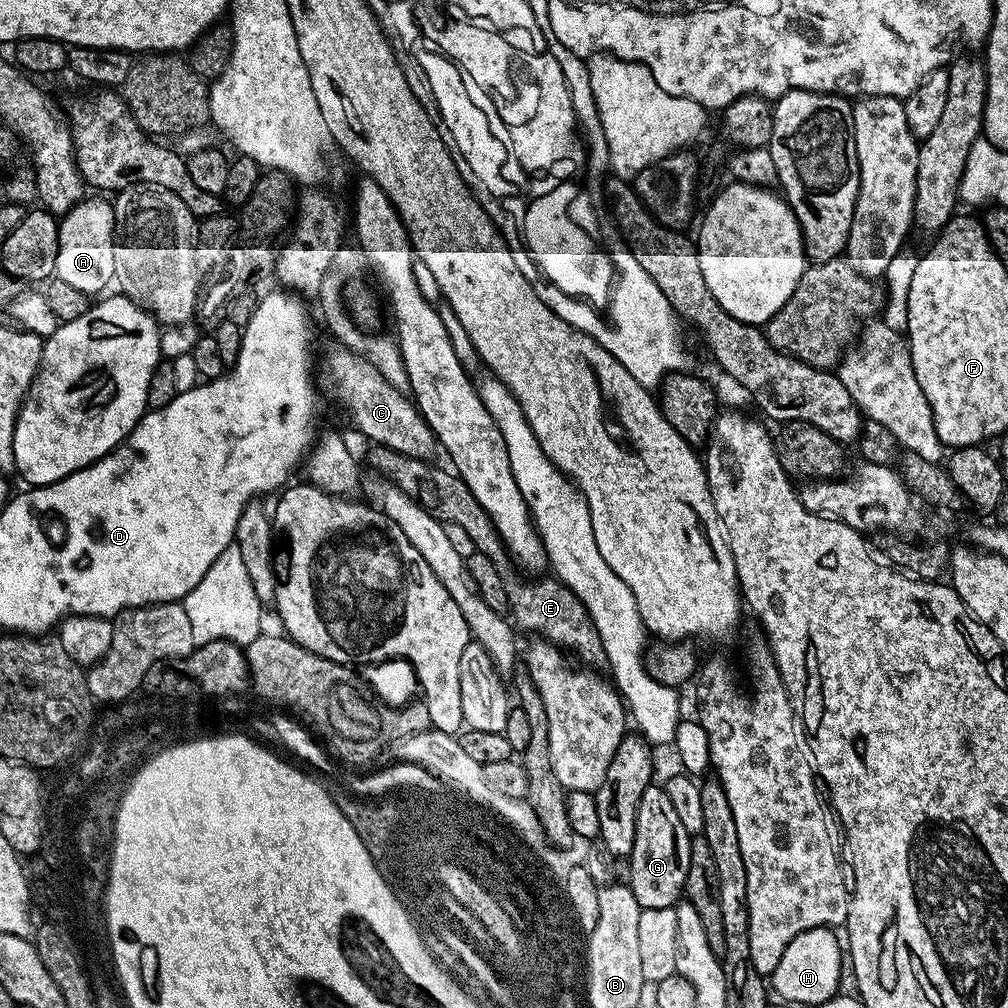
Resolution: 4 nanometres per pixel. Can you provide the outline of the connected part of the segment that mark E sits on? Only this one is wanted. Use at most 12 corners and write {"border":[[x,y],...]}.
{"border":[[376,446],[368,464],[494,562],[511,619],[581,665],[607,665],[586,606],[525,578],[455,471]]}

